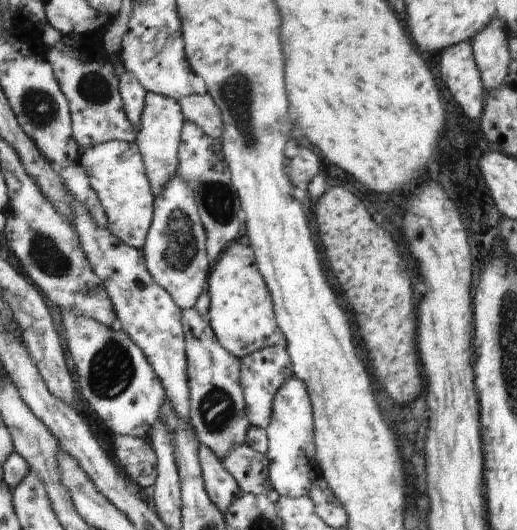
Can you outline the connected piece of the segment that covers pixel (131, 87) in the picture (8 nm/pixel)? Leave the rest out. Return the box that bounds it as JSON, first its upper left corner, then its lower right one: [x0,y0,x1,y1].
[119,71,147,132]

